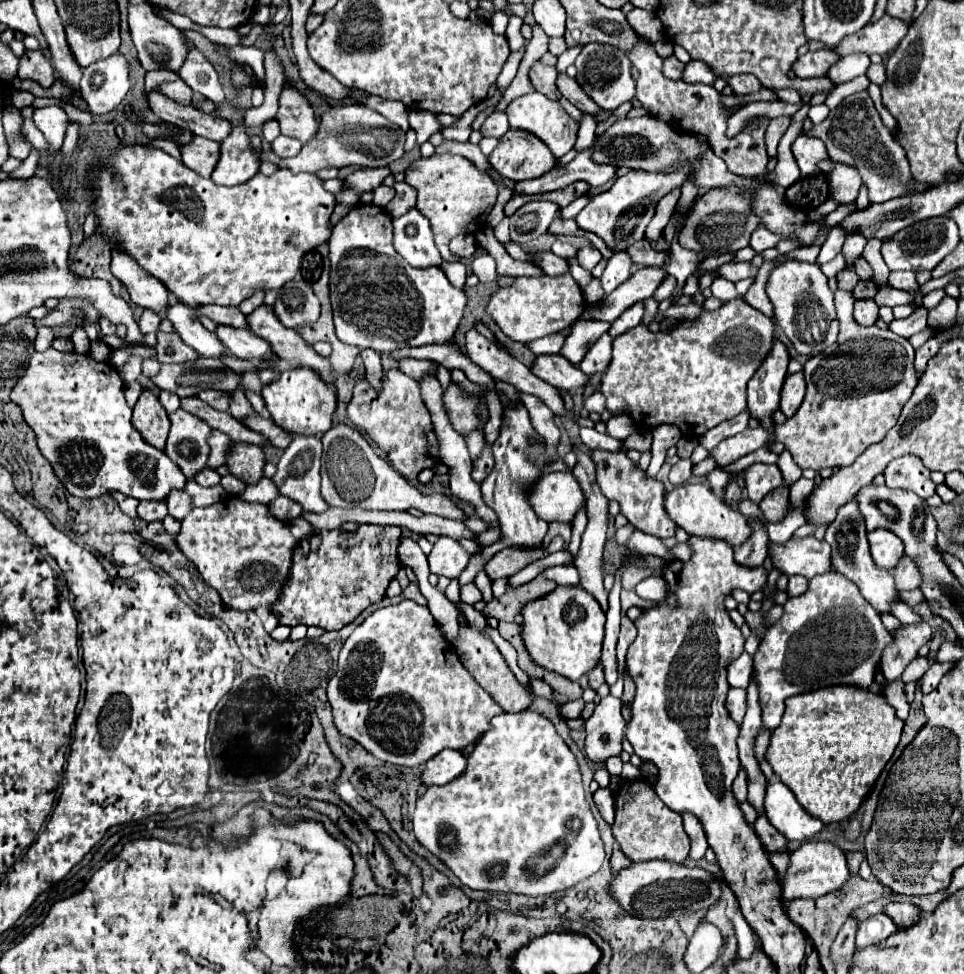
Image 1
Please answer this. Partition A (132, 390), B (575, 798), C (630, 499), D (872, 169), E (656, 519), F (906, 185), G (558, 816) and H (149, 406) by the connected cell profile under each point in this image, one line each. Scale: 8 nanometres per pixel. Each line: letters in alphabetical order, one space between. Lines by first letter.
A
B G
C E
D F
H

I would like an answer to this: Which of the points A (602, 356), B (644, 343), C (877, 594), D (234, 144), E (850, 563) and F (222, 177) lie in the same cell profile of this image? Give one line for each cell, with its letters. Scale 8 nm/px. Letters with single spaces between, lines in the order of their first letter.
A
B
C E
D F

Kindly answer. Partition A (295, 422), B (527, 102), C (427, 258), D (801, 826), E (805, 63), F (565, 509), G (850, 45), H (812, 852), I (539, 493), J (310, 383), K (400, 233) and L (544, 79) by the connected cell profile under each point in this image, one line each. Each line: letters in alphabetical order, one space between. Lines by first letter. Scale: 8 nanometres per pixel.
A J
B
C K
D
E
F I
G
H
L

